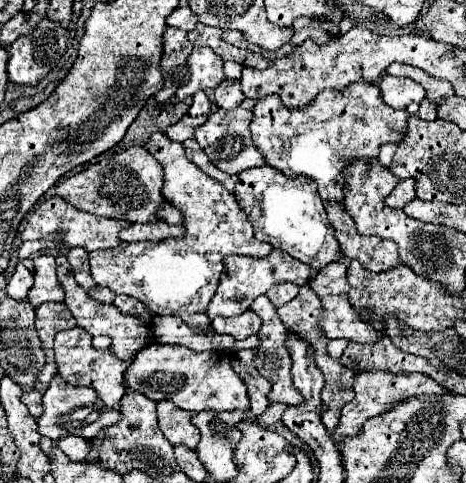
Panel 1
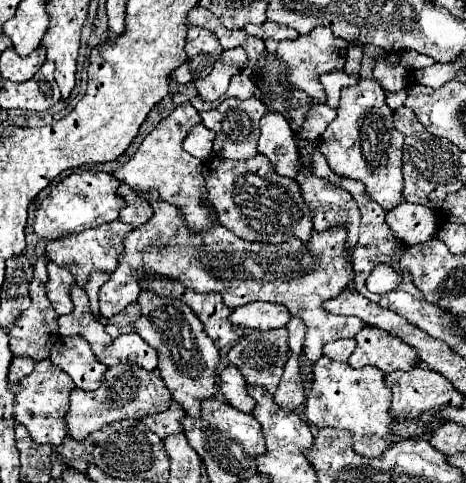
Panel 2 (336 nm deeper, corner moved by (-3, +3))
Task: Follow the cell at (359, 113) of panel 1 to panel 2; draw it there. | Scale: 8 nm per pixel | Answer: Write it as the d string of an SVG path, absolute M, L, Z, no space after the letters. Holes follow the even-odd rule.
M268 111L260 119L258 153L266 155L282 177L296 179L302 167L298 161L298 147L296 147L296 139L290 129L290 123L280 113Z

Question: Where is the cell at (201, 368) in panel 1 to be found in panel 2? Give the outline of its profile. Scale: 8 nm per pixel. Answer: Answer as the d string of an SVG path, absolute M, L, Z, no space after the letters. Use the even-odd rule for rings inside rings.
M116 365L108 369L108 375L104 377L106 383L100 385L100 389L86 393L82 389L74 389L70 395L70 411L66 415L68 423L68 435L74 439L84 439L92 431L100 429L102 425L108 425L112 421L120 419L142 419L160 411L166 411L172 403L172 393L164 385L158 371L146 371L138 365Z

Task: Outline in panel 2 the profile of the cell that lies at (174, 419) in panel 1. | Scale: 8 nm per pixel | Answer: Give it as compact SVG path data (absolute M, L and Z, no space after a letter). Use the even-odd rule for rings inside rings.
M172 403L172 407L168 407L168 411L164 413L156 413L156 415L148 415L142 421L146 423L146 427L150 427L160 439L166 439L168 435L174 433L182 433L182 419L184 419L184 409L178 403Z

